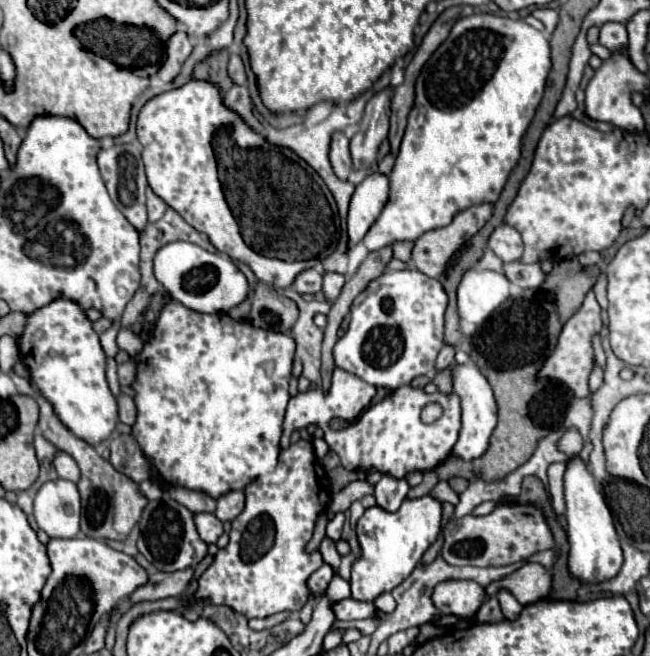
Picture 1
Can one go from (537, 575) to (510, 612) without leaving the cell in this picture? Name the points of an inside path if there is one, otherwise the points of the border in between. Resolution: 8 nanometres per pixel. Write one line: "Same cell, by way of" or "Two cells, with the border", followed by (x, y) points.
Two cells, with the border (496, 594), (501, 588), (506, 588), (524, 607)

